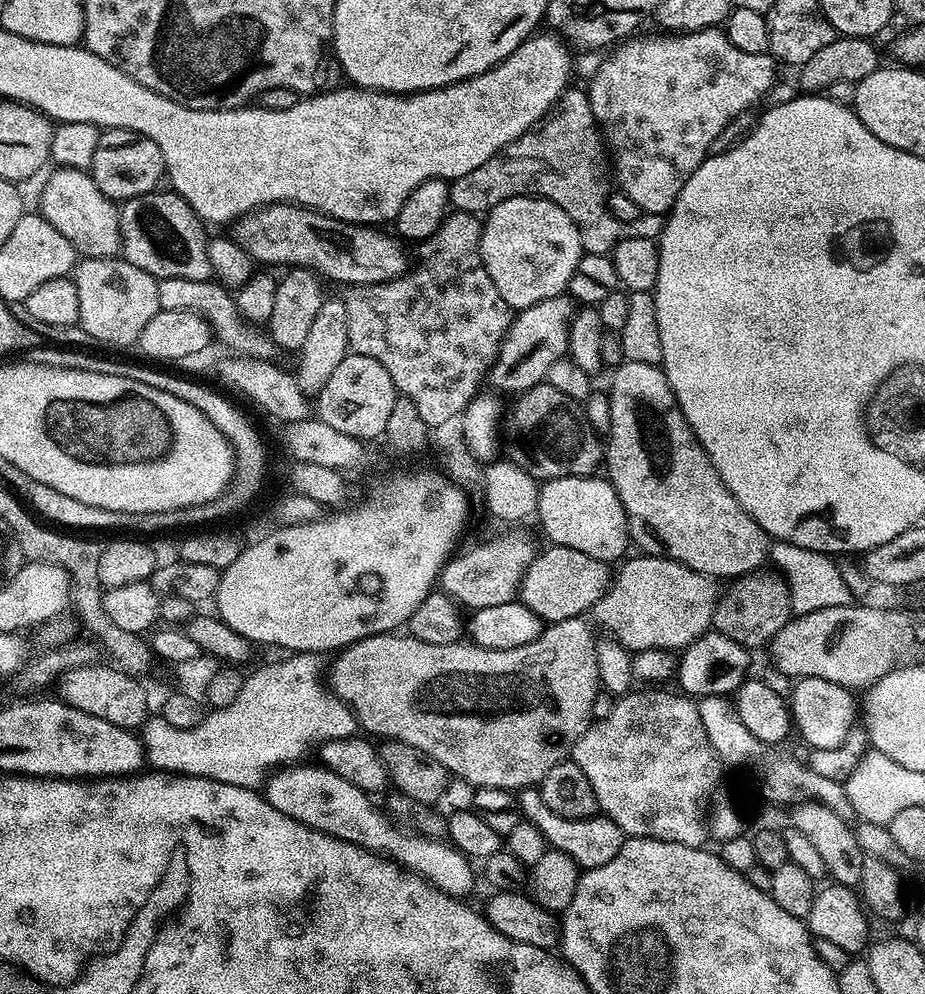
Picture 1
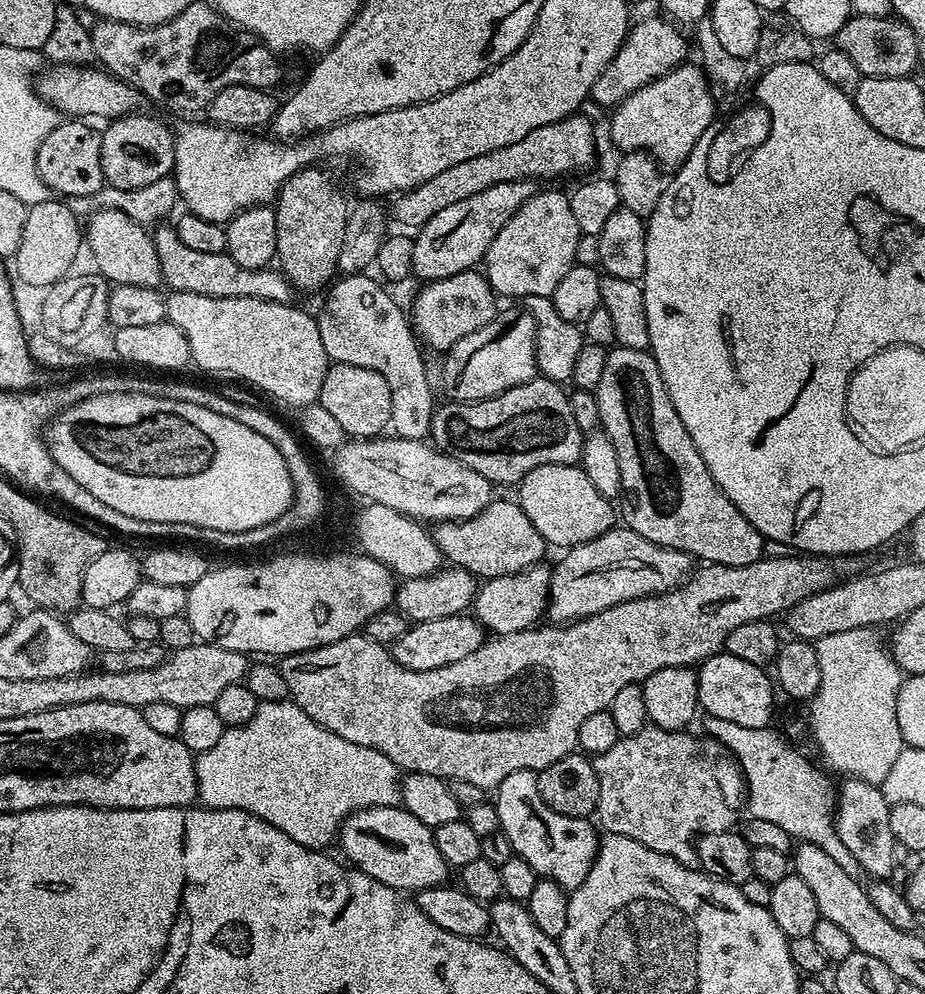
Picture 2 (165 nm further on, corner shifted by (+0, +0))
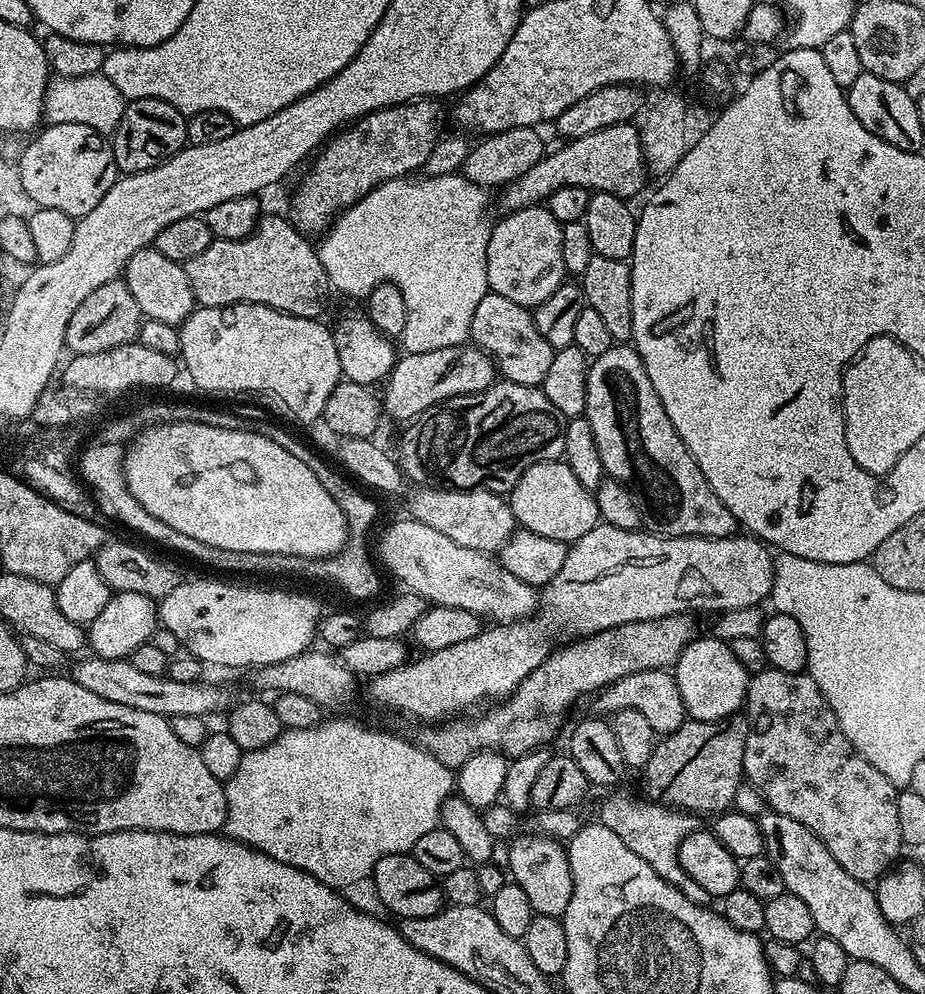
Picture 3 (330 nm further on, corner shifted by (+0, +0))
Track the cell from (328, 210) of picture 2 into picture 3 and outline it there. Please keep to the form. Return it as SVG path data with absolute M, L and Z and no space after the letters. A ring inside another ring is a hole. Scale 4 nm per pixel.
M436 98L407 100L404 104L395 104L389 108L379 108L369 112L351 126L337 131L315 153L316 161L309 166L308 173L301 178L300 185L292 196L292 213L290 213L292 225L309 238L319 237L328 231L333 218L339 216L351 204L356 204L371 188L377 188L379 184L385 184L388 180L408 178L419 173L426 158L430 158L430 150L434 150L436 141L442 135L440 104L441 101Z

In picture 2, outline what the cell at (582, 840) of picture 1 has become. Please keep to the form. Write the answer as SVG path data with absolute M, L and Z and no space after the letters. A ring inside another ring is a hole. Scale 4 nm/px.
M514 770L514 774L506 774L494 790L494 803L500 831L510 838L513 853L530 862L537 877L552 880L569 894L586 882L586 874L590 874L594 866L602 839L591 819L550 810L550 806L542 802L542 794L538 794L538 775L530 770Z

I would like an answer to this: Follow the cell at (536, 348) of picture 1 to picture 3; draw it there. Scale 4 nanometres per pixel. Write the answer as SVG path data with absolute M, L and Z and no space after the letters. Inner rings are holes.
M471 342L446 346L446 350L430 350L426 354L410 352L397 359L392 373L383 381L382 408L396 420L411 422L438 402L486 390L497 376L496 366L491 358Z

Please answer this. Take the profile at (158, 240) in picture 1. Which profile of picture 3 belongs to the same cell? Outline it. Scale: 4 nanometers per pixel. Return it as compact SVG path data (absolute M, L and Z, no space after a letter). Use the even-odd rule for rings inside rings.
M261 215L260 221L256 224L256 231L251 232L246 238L241 240L218 240L213 239L210 246L206 246L206 250L202 250L202 254L198 254L198 258L190 258L183 265L186 270L186 278L190 278L190 290L194 290L194 298L197 305L201 308L221 308L222 306L230 306L231 304L261 304L262 306L270 306L279 312L285 312L291 316L298 318L310 318L315 320L323 317L324 307L328 304L328 292L330 293L330 285L326 278L326 270L320 261L319 251L314 247L313 241L300 232L292 225L291 219L280 216Z

